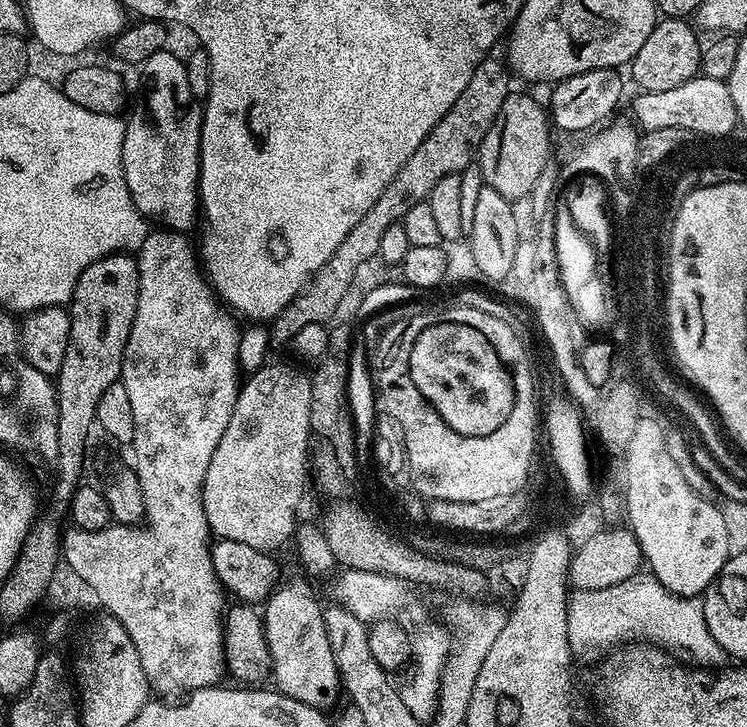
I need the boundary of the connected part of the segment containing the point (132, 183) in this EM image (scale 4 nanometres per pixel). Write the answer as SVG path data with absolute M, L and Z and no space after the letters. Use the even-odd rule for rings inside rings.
M168 51L152 54L139 69L140 101L124 125L122 170L141 216L157 220L165 229L187 233L198 224L200 127L204 118L198 97L190 90L184 60Z

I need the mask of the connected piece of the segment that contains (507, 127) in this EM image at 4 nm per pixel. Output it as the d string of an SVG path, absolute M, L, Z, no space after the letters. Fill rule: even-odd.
M512 90L506 102L502 102L502 110L498 110L496 119L490 130L486 130L486 138L482 138L478 153L480 172L487 187L498 190L502 198L519 202L535 190L536 183L541 183L544 169L549 167L548 154L552 150L553 132L550 116L545 105L536 102L527 91Z

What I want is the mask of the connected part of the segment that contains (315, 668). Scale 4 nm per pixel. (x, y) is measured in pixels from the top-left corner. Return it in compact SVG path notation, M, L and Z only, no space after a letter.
M288 580L280 582L273 589L271 596L262 604L262 619L265 641L268 643L271 660L271 679L276 679L275 687L284 696L294 698L311 708L328 710L328 707L342 696L342 687L338 666L330 650L330 641L326 634L326 624L323 622L324 608L316 601L309 581Z

